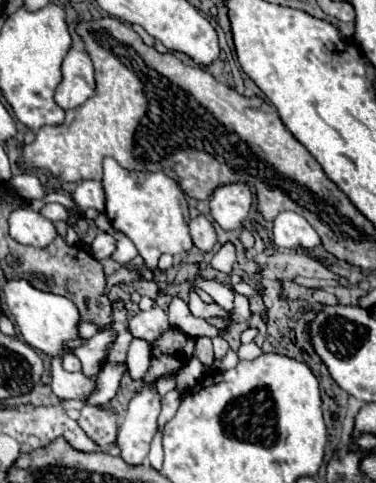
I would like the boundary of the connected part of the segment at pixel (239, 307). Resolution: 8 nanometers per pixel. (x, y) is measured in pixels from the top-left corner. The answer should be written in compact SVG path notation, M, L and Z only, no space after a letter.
M236 293L236 299L234 299L234 317L236 317L236 321L246 321L250 317L248 299L240 293Z

